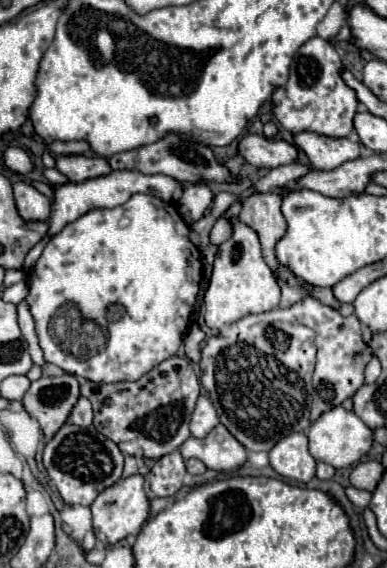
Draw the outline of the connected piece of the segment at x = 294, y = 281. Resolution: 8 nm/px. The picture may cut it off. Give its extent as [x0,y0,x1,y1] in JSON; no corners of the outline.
[239,193,315,293]

